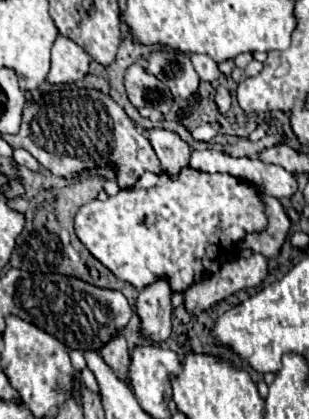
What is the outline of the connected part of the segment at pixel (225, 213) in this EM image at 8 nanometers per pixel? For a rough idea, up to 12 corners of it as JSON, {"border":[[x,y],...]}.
{"border":[[190,166],[78,208],[116,278],[174,292],[266,228],[256,186]]}

